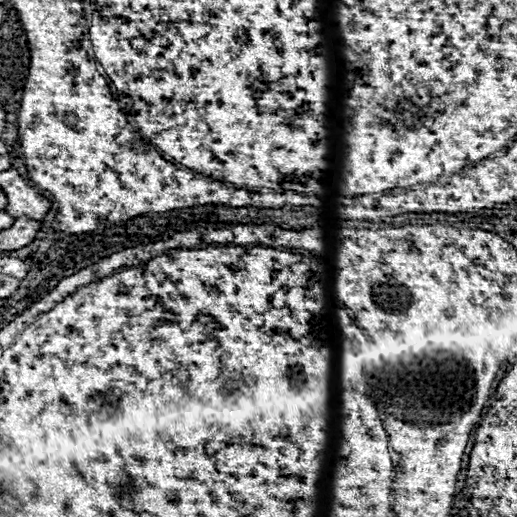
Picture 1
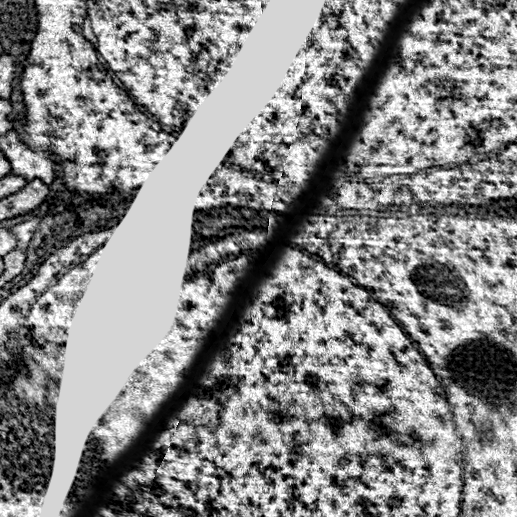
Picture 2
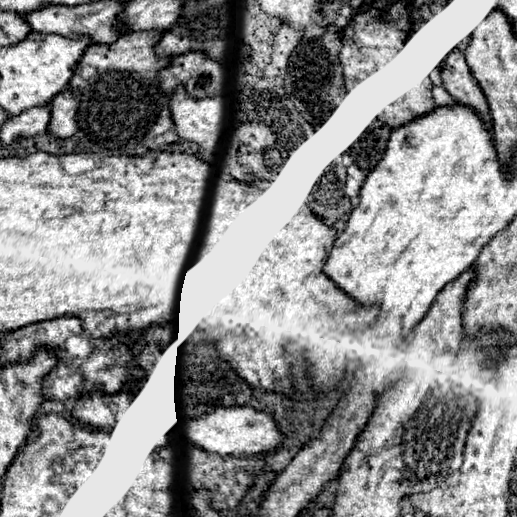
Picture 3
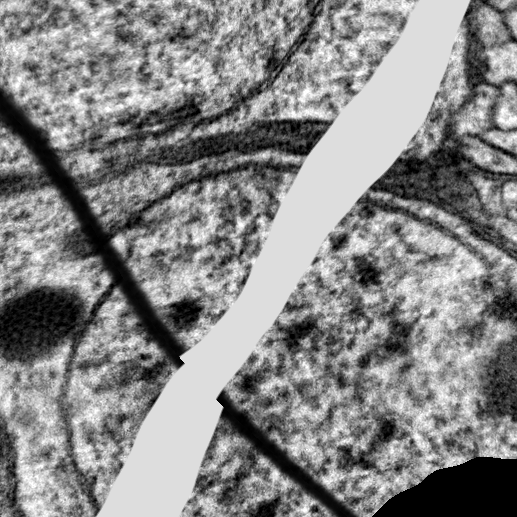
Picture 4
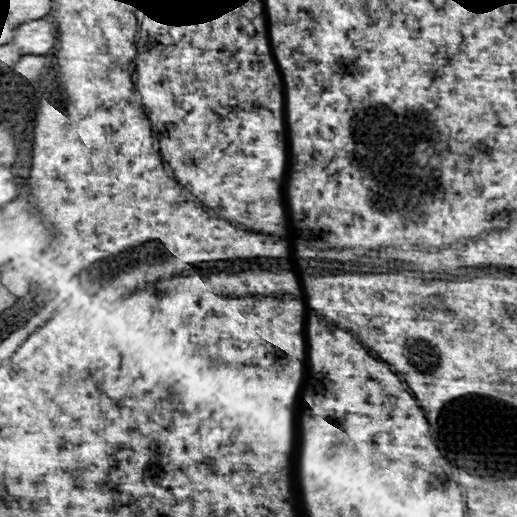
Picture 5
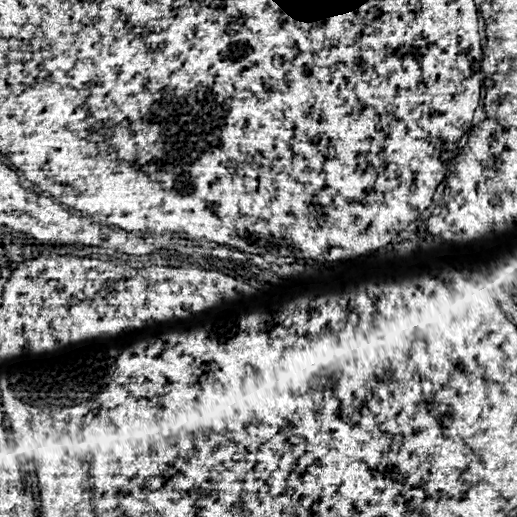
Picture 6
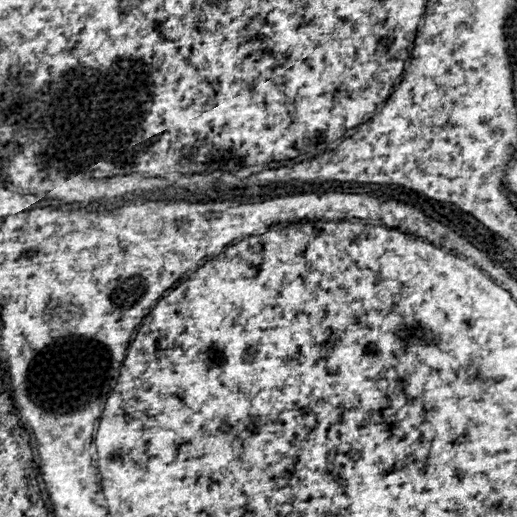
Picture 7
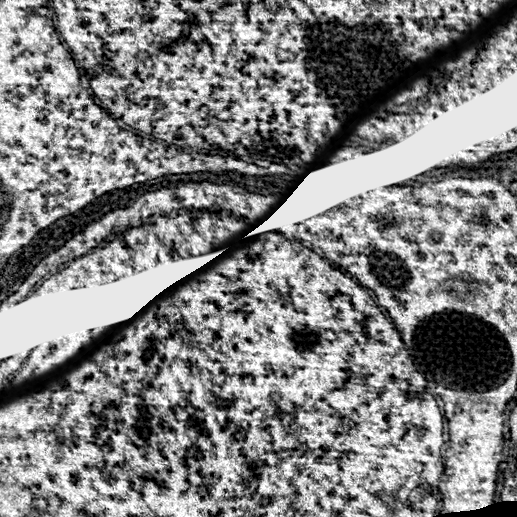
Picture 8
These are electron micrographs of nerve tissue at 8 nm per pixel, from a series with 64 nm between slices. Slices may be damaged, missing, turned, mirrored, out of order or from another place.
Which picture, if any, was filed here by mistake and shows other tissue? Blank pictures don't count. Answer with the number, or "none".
3

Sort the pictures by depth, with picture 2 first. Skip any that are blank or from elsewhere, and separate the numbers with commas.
2, 4, 1, 6, 5, 8, 7

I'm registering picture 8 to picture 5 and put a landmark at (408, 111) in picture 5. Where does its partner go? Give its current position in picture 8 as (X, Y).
(360, 23)

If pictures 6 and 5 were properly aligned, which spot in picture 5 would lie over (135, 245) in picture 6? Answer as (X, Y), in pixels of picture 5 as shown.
(427, 264)

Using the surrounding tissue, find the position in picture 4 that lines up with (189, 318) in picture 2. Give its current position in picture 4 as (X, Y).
(400, 243)

